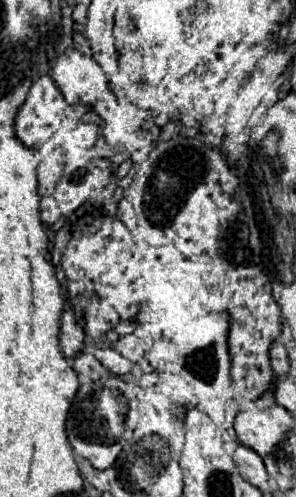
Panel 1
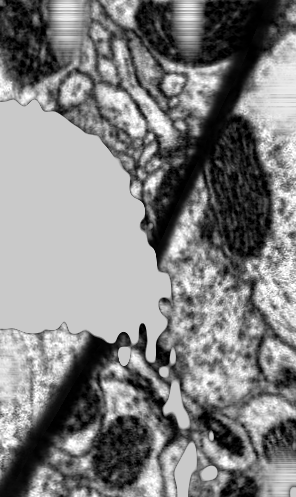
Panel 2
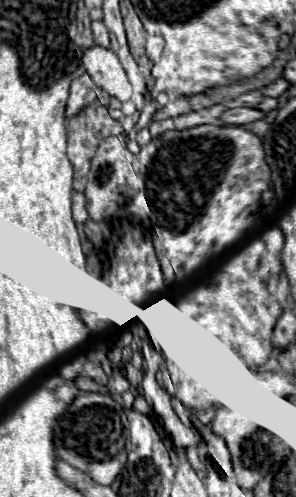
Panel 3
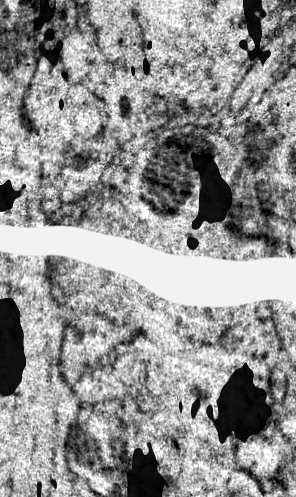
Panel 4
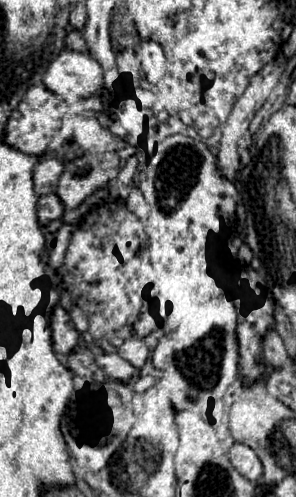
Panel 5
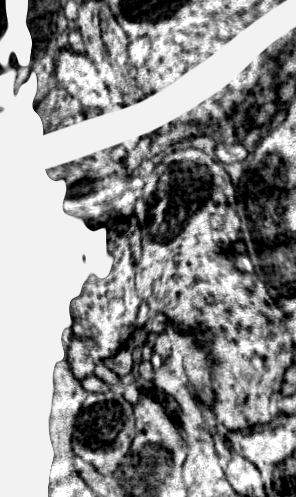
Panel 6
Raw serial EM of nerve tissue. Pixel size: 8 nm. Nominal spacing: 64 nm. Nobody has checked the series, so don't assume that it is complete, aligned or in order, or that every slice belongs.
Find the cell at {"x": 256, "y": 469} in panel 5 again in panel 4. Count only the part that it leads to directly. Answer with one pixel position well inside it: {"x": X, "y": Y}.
{"x": 245, "y": 489}

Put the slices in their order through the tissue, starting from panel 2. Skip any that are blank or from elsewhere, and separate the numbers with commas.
2, 3, 6, 4, 1, 5

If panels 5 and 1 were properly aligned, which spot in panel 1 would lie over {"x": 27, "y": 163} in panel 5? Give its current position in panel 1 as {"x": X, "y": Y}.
{"x": 28, "y": 165}

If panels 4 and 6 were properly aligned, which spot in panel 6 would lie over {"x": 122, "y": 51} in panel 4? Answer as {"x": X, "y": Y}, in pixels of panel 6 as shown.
{"x": 108, "y": 56}

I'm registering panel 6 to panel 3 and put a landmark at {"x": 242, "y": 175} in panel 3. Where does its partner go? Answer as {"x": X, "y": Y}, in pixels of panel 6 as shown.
{"x": 215, "y": 216}

